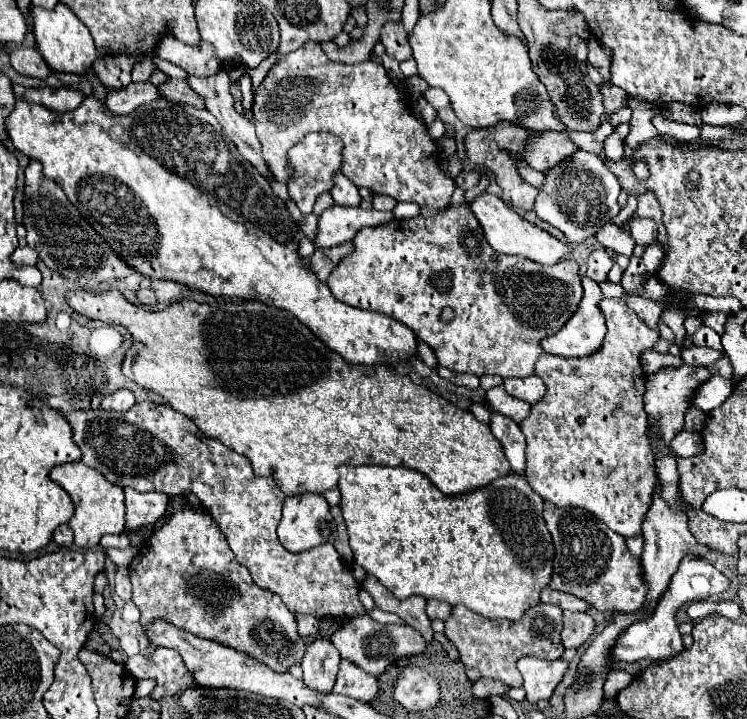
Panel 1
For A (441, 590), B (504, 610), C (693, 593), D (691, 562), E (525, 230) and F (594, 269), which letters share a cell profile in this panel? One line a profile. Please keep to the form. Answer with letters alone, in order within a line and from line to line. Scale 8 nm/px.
A B
C D
E
F

